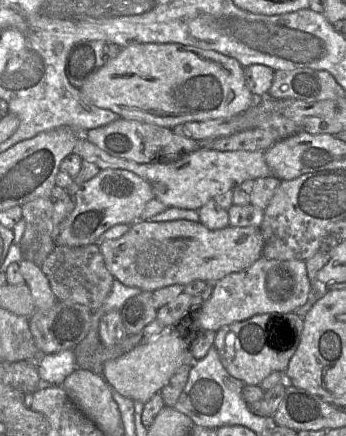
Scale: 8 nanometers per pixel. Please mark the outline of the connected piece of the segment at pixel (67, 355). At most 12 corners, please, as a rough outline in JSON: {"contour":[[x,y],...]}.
{"contour":[[73,350],[41,355],[40,380],[62,385],[77,369]]}

